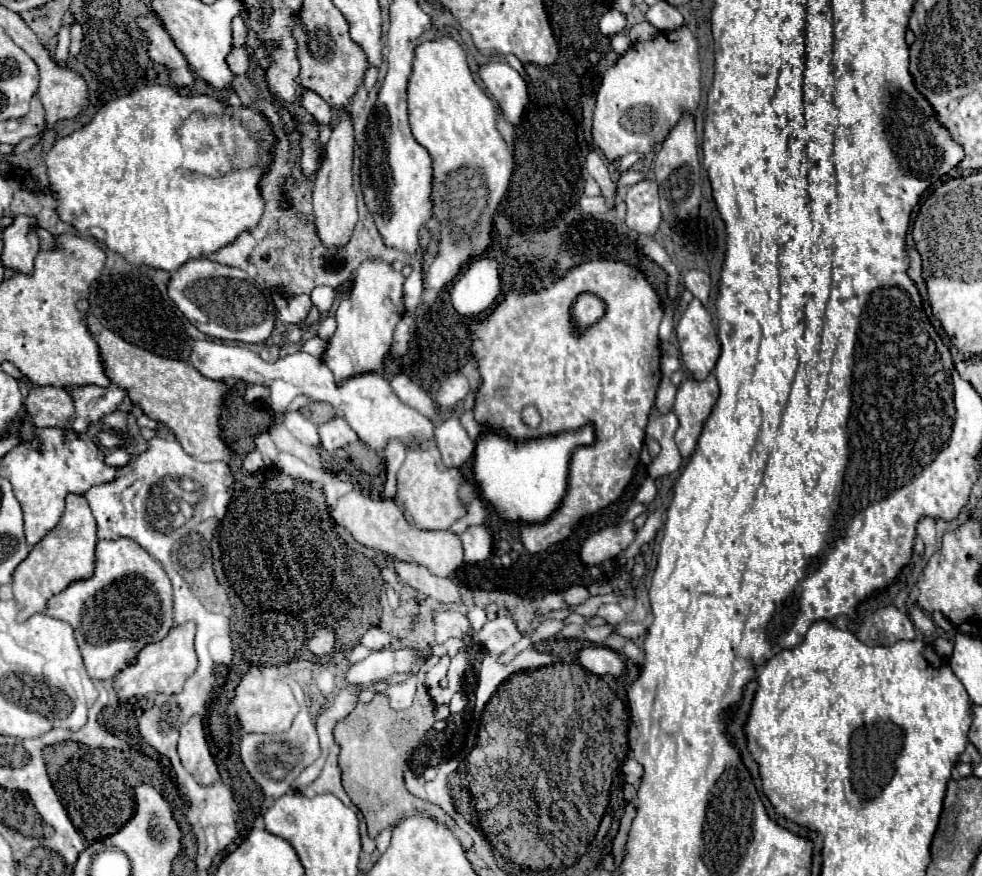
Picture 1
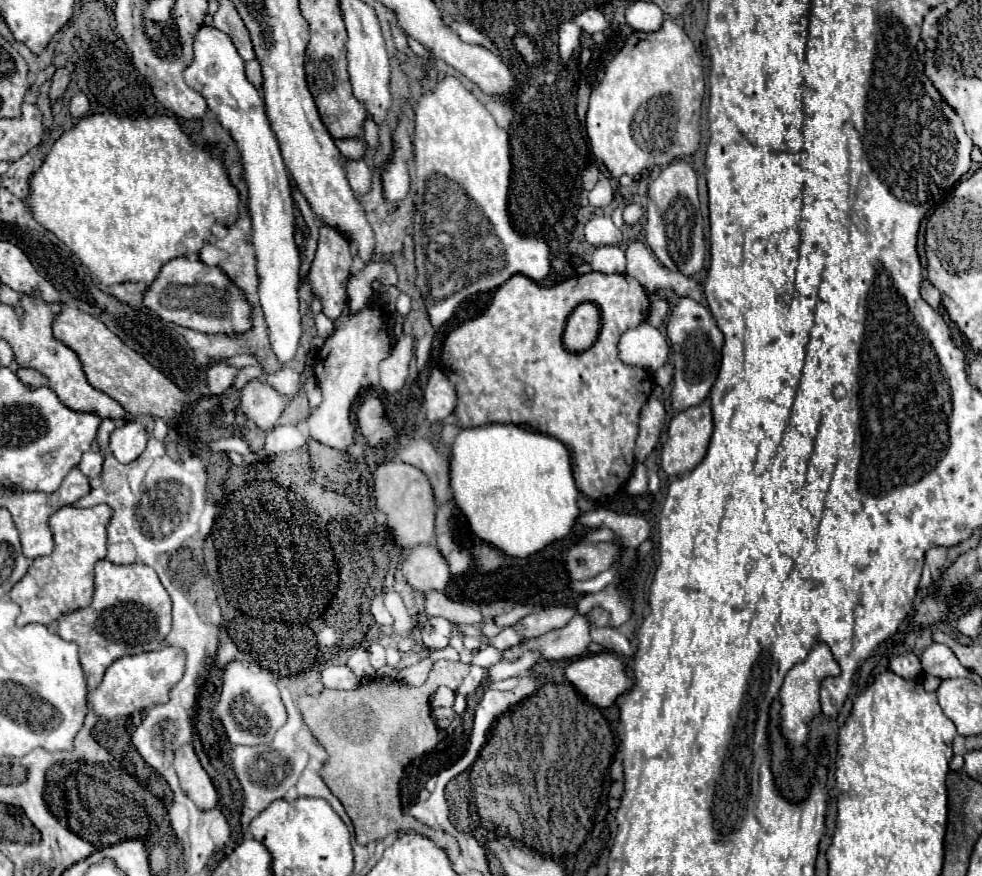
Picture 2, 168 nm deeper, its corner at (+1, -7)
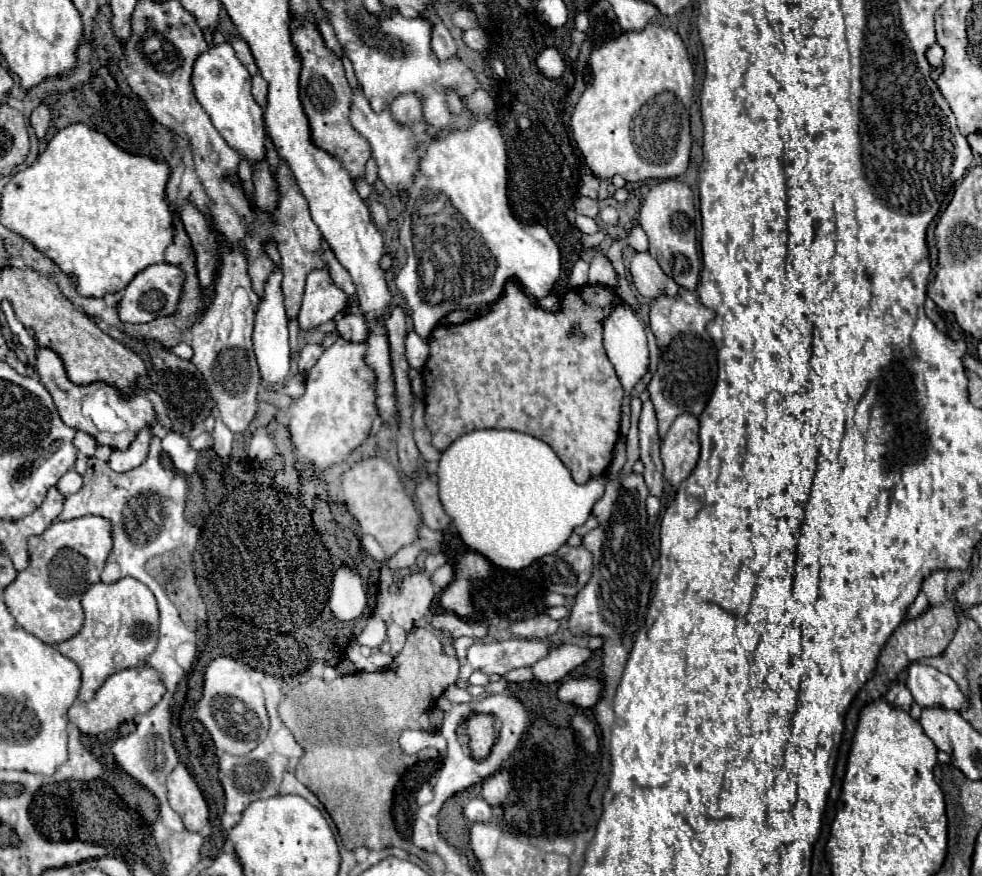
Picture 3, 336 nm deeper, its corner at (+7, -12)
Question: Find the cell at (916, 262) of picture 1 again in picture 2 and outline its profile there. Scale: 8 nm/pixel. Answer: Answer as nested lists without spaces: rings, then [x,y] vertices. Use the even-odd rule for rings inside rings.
[[[925,278],[923,282],[921,282],[921,296],[923,296],[923,300],[929,304],[929,306],[933,306],[935,310],[939,308],[939,302],[941,302],[941,292]]]

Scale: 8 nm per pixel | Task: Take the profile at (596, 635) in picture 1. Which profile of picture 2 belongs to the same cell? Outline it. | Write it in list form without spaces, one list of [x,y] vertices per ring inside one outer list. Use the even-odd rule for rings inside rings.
[[[577,612],[571,622],[559,630],[551,630],[537,640],[525,640],[519,646],[505,652],[505,660],[517,660],[525,650],[537,648],[541,650],[543,658],[547,660],[563,660],[563,658],[575,658],[585,656],[587,648],[591,644],[589,638],[589,624],[581,612]]]

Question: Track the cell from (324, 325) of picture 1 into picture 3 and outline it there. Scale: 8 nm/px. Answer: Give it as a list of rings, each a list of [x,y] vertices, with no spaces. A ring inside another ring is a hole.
[[[327,269],[311,271],[307,275],[307,287],[297,316],[300,328],[311,331],[330,321],[339,311],[345,311],[347,301],[349,297],[331,281]]]

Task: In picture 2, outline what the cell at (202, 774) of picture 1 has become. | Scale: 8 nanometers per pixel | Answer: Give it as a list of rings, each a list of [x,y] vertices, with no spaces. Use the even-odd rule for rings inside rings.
[[[183,744],[175,752],[175,770],[177,770],[177,776],[179,776],[181,790],[201,810],[209,810],[217,804],[217,800],[219,800],[217,790],[215,790],[209,774],[205,772],[205,768],[201,766],[191,744]]]

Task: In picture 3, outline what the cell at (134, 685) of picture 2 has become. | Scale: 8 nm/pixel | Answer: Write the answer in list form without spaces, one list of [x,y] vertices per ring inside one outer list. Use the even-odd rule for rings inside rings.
[[[141,665],[135,669],[123,669],[119,673],[113,673],[89,703],[73,703],[73,707],[69,709],[69,721],[81,733],[97,735],[109,729],[117,729],[121,723],[133,719],[137,713],[147,713],[161,701],[163,693],[165,685],[161,683],[157,671],[153,671],[151,667]]]

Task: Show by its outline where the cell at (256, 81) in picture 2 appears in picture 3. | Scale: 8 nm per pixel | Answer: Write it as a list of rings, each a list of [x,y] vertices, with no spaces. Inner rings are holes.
[[[255,75],[255,77],[253,77],[253,99],[255,99],[261,107],[265,107],[265,103],[267,103],[267,89],[269,89],[267,81],[265,81],[261,75]]]

